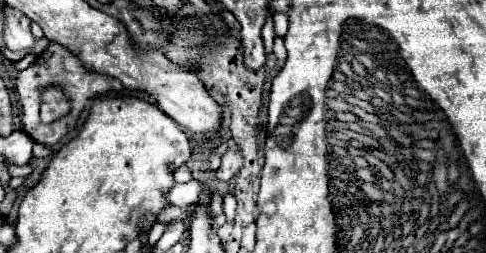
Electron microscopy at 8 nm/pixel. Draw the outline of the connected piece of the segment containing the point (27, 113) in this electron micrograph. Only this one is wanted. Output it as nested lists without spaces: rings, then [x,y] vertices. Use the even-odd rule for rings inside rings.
[[[49,46],[41,56],[37,56],[35,64],[31,64],[27,70],[19,72],[19,76],[17,76],[17,92],[19,92],[19,102],[23,106],[23,130],[35,142],[45,144],[45,146],[53,146],[65,136],[65,132],[69,132],[77,124],[79,112],[87,106],[89,98],[105,96],[109,92],[121,92],[121,90],[123,90],[123,86],[121,86],[119,80],[115,80],[111,76],[105,76],[105,74],[99,74],[99,72],[87,70],[85,66],[79,64],[79,58],[75,58],[75,54],[71,54],[63,46]],[[53,86],[57,86],[65,96],[69,96],[71,110],[51,124],[41,124],[39,108],[41,108],[43,92],[47,88],[53,88]]]

